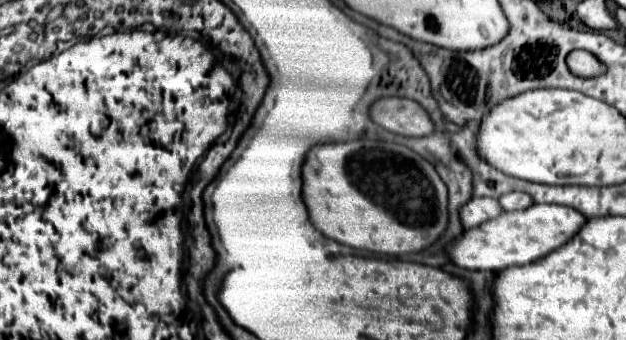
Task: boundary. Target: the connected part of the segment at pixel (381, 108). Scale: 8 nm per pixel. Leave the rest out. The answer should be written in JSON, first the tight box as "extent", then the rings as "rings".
{"extent":[371,97,435,137],"rings":[[[385,97],[375,101],[371,117],[387,131],[405,137],[427,137],[435,131],[429,113],[417,101],[403,97]]]}

